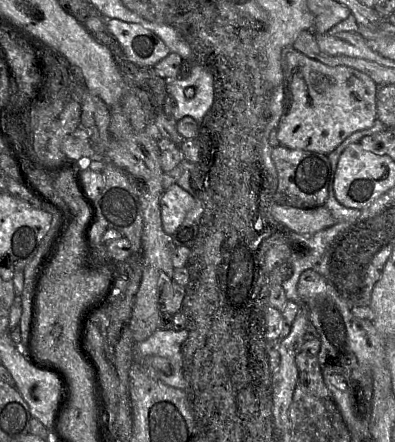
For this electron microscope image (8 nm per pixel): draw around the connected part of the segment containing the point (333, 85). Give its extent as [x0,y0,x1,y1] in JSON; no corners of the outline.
[278,48,379,155]

